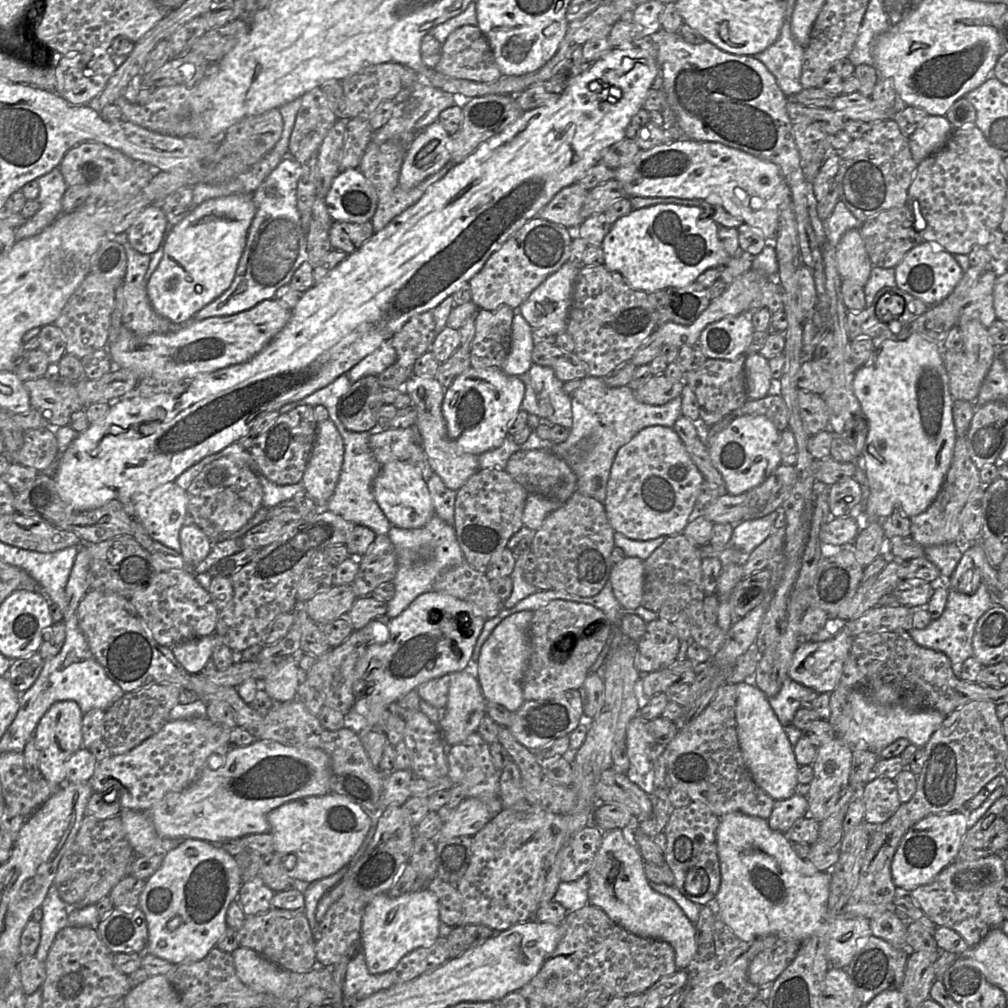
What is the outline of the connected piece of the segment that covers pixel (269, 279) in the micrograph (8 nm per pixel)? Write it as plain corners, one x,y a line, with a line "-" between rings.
284,157
251,195
256,213
233,281
222,295
199,310
193,320
234,315
273,299
276,291
289,284
297,268
307,261
307,236
297,207
297,185
301,175
301,165
292,157

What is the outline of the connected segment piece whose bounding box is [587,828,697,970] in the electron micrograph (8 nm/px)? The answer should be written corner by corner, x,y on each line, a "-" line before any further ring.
627,829
604,832
594,863
587,873
589,904
603,910
613,922
636,936
669,943
675,951
677,970
687,969
697,957
695,925
672,898
650,887
644,863
637,846
629,842

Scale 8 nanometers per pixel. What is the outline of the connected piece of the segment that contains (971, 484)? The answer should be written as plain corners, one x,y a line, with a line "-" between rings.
966,436
956,438
953,457
941,489
932,504
922,513
910,518
910,536
923,548
960,540
960,514
971,493
982,486
979,469
970,458

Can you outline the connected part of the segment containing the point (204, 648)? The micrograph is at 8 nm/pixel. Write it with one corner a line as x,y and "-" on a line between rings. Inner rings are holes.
214,634
178,644
172,652
188,673
198,674
211,660
213,647

